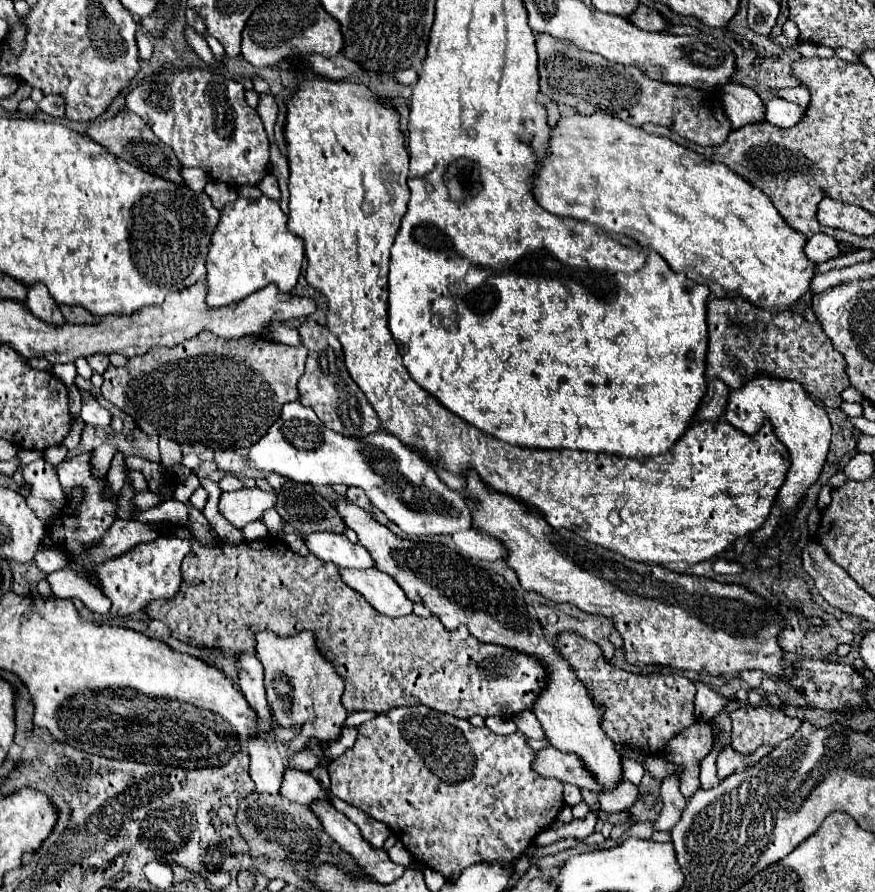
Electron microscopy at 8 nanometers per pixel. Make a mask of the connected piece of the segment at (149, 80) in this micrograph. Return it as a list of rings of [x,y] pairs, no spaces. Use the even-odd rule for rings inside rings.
[[[164,64],[160,72],[150,72],[138,86],[134,86],[126,96],[126,108],[140,116],[150,130],[174,150],[176,158],[188,168],[202,168],[212,180],[224,182],[232,188],[242,184],[256,186],[270,168],[268,138],[262,118],[256,108],[250,108],[244,98],[242,84],[228,80],[224,74],[212,72],[210,68],[172,68]]]

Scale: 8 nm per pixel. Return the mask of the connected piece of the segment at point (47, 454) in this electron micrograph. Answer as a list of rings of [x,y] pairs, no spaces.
[[[54,446],[54,448],[44,450],[42,458],[44,458],[48,464],[56,466],[56,464],[60,464],[60,462],[66,458],[66,454],[68,454],[68,448],[66,448],[66,446]]]

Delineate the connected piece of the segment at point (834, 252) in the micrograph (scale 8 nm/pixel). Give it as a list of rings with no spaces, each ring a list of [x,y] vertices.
[[[819,232],[808,239],[806,256],[820,264],[820,262],[828,262],[830,258],[842,256],[842,250],[834,238]]]

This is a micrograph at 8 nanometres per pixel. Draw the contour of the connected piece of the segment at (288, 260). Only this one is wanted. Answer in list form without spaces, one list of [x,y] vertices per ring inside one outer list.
[[[266,196],[258,200],[238,198],[224,206],[206,260],[206,302],[212,308],[234,304],[268,284],[276,284],[282,292],[294,290],[302,272],[304,242],[286,228],[286,220],[288,218],[280,210],[278,200]]]

